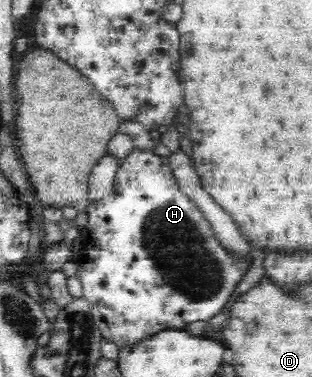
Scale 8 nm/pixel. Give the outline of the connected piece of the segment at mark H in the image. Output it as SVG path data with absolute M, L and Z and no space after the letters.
M120 132L111 137L107 153L119 165L115 190L87 207L89 218L82 252L75 258L78 262L75 276L82 282L83 299L89 304L103 338L120 346L218 315L251 268L250 254L235 253L222 244L203 209L178 189L169 158L156 155L153 150L135 148L129 135Z

